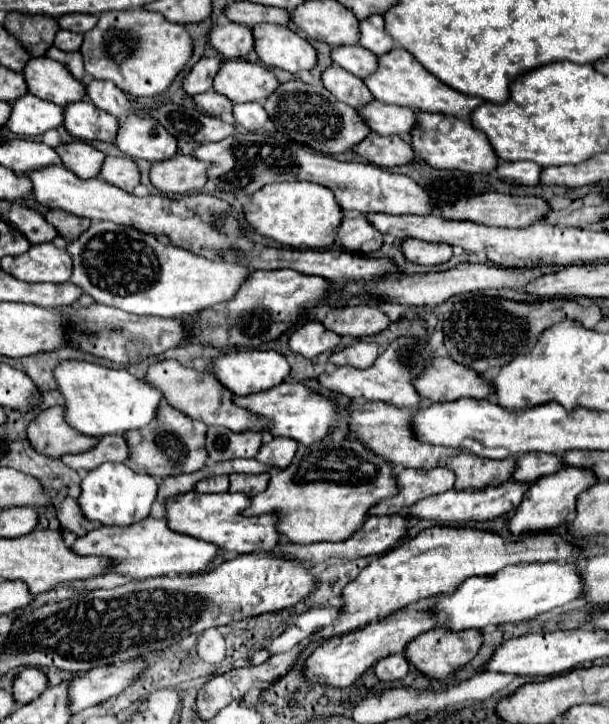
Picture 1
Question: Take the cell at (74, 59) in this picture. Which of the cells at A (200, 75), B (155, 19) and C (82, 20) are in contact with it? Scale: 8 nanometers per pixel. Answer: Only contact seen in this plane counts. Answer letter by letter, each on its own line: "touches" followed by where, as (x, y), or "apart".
A: apart
B: touches (83, 62)
C: apart

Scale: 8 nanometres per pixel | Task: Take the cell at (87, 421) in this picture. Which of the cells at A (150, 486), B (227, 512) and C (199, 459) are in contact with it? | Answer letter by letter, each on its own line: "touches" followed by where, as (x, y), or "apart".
A: apart
B: apart
C: touches (148, 423)

